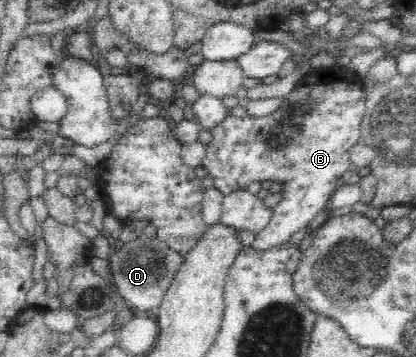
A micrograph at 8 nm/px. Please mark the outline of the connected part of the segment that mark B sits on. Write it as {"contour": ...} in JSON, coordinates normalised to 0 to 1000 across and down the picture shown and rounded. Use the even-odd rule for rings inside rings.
{"contour":[[[798,182],[774,188],[750,204],[728,210],[709,249],[688,266],[675,303],[630,328],[601,325],[591,303],[567,297],[546,305],[541,331],[502,361],[510,395],[498,406],[488,465],[498,490],[514,504],[514,524],[534,546],[553,546],[560,535],[587,529],[608,507],[671,507],[683,524],[675,563],[654,583],[649,625],[613,655],[603,692],[620,703],[639,703],[688,681],[707,653],[736,636],[760,608],[796,555],[800,535],[820,515],[820,496],[849,471],[839,423],[868,389],[870,333],[877,322],[880,275],[873,221],[846,196]]]}

